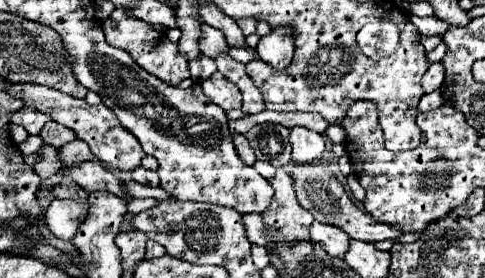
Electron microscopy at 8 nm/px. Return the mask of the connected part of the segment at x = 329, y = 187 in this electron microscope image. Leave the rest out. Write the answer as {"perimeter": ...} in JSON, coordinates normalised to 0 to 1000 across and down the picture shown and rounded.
{"perimeter":[[[608,594],[600,608],[600,637],[608,651],[608,687],[612,687],[612,716],[616,730],[645,766],[645,781],[662,802],[678,802],[678,809],[695,809],[703,817],[724,860],[740,860],[740,867],[794,867],[794,860],[819,860],[831,845],[831,831],[823,831],[823,817],[806,817],[806,802],[773,802],[773,788],[765,788],[765,773],[757,773],[753,759],[744,759],[711,694],[707,665],[691,644],[687,615],[678,594]]]}

